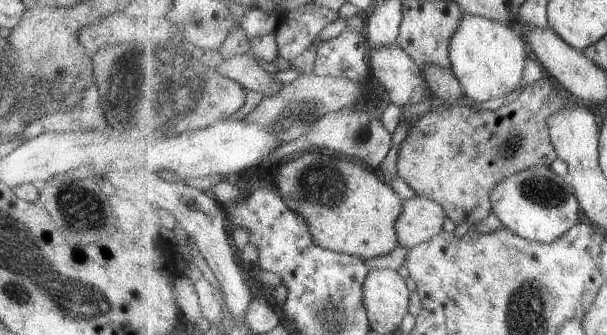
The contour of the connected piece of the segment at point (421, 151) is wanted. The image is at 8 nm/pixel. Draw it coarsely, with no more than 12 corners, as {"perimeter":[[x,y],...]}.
{"perimeter":[[427,65],[444,105],[413,125],[397,175],[474,228],[491,189],[559,159],[549,77],[477,110],[452,68]]}

